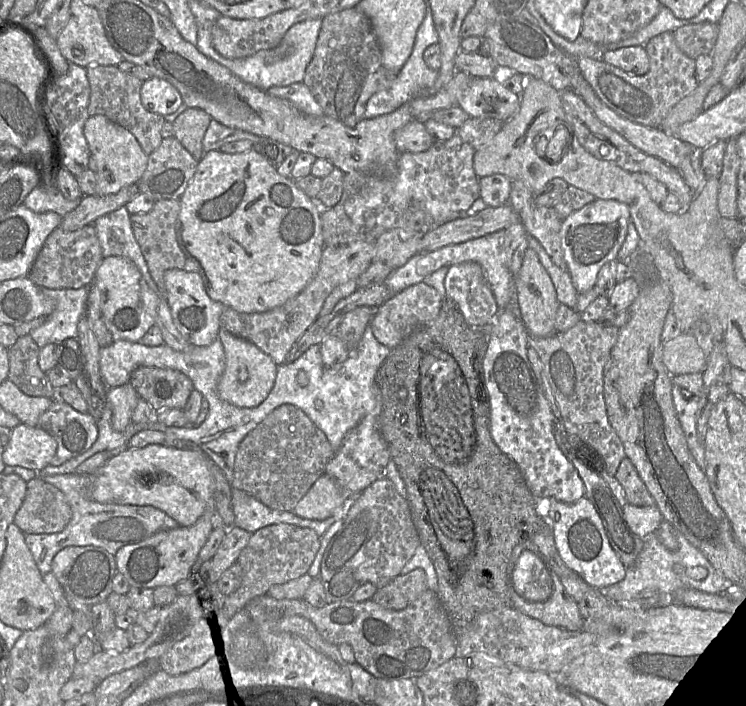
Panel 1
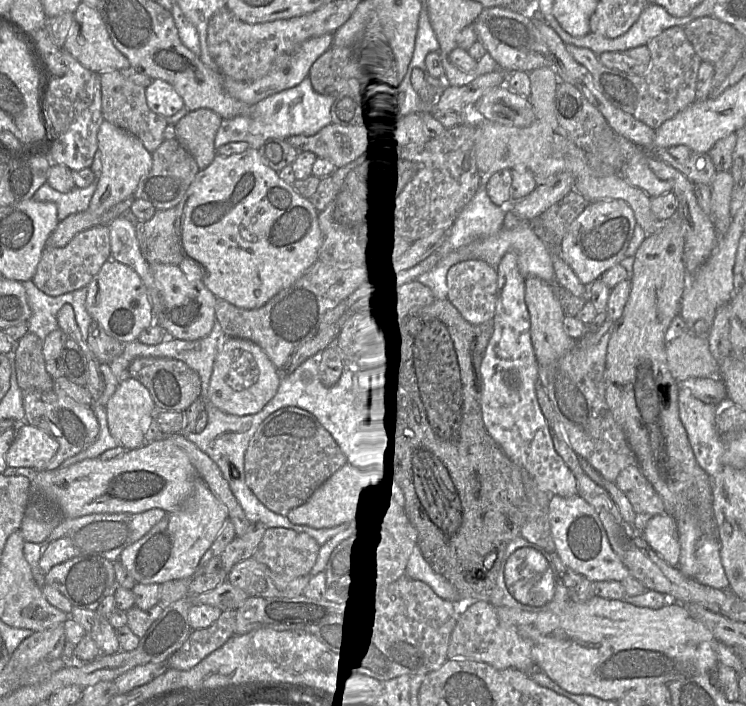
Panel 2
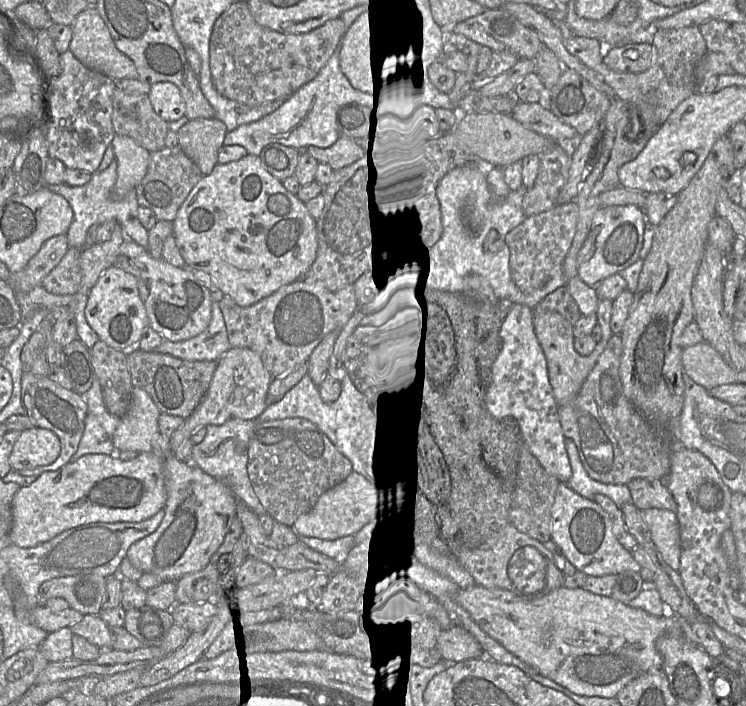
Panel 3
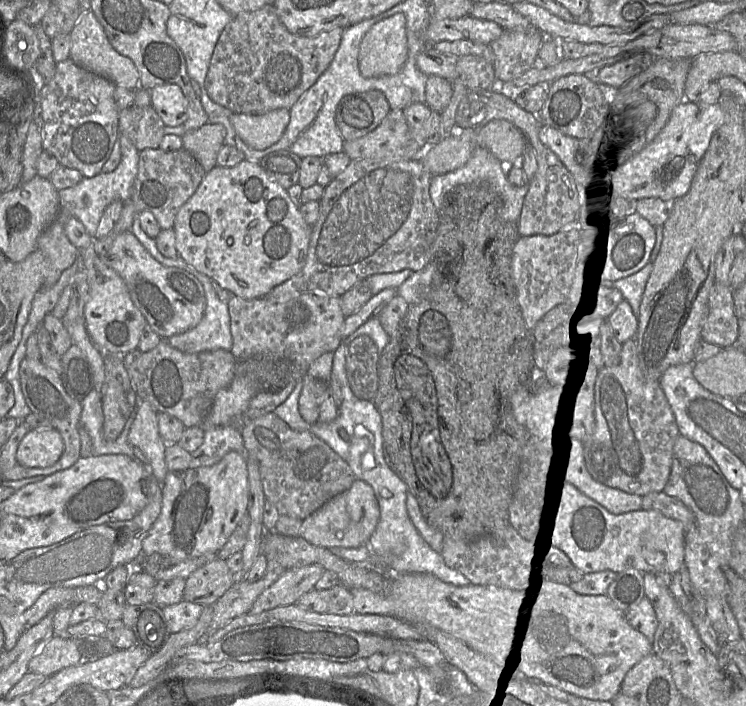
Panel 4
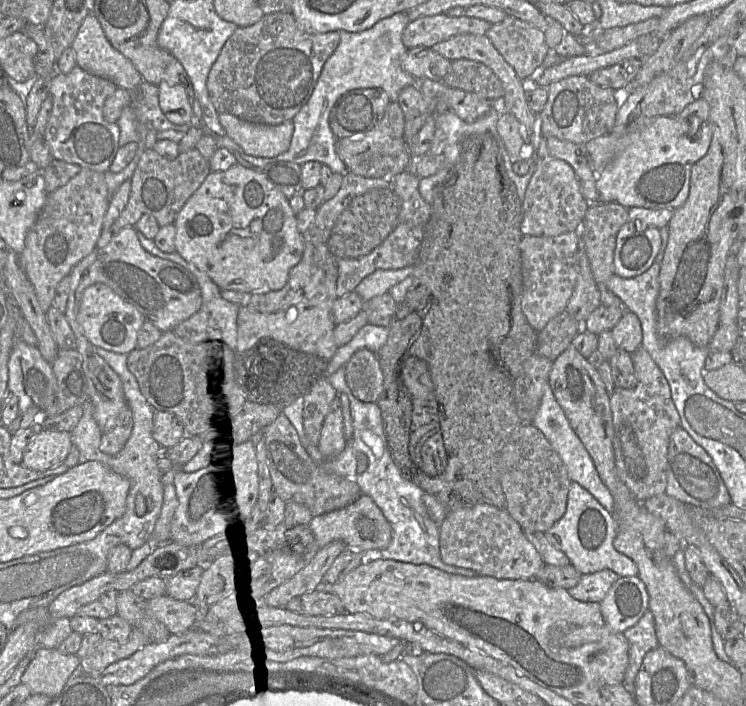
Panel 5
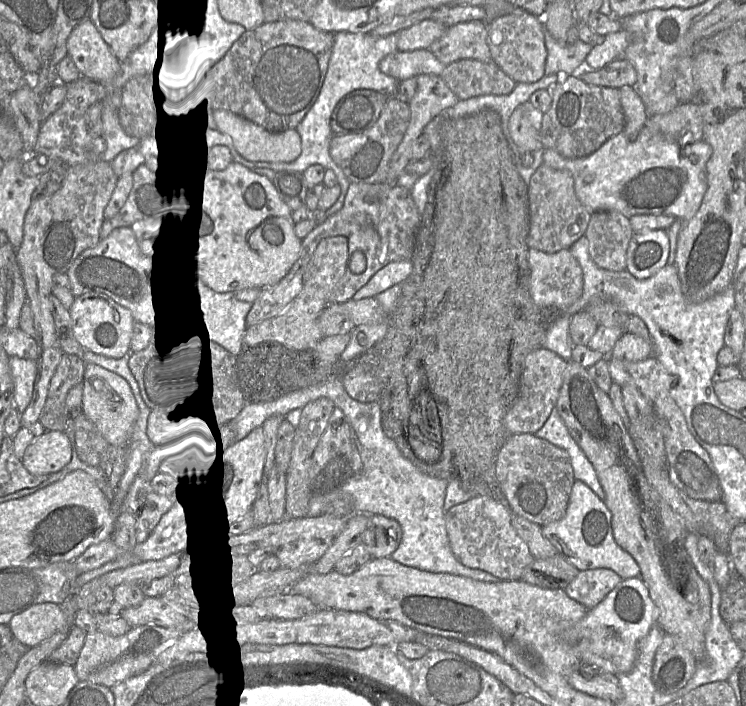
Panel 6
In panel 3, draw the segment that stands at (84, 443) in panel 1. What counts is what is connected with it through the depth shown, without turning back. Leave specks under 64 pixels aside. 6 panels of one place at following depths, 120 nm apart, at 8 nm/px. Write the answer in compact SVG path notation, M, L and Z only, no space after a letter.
M23 372L21 377L21 399L26 410L26 415L32 420L35 426L48 429L58 436L61 451L58 458L49 465L17 472L23 476L38 477L43 472L58 470L71 462L71 458L78 449L81 441L85 428L85 419L88 415L88 406L82 396L72 390L63 388L51 380L49 376L41 377Z

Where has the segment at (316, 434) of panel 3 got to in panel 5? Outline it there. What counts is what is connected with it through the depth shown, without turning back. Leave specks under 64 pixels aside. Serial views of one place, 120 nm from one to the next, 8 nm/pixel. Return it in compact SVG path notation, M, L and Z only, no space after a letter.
M283 413L262 430L262 437L274 493L285 502L303 504L315 517L343 508L361 494L354 480L327 472L321 467L321 461L315 461L309 455L296 429Z

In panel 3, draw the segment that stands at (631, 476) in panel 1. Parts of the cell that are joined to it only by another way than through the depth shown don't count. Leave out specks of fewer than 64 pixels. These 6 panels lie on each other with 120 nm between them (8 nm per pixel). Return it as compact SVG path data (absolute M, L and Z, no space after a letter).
M635 478L627 487L631 502L638 510L658 508L676 513L677 504L669 492L665 479Z

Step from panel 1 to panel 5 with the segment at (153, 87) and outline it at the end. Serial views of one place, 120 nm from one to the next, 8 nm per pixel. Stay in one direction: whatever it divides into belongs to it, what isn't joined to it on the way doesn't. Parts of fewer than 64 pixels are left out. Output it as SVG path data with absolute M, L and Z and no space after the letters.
M162 81L159 86L159 106L173 124L185 125L193 121L193 109L186 90L180 85Z

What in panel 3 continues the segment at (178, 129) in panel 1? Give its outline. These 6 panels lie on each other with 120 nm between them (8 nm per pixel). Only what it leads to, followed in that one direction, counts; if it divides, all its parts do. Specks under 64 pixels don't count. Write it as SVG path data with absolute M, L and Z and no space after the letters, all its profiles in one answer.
M214 117L189 120L177 131L178 146L200 168L203 175L208 175L218 163L218 153L224 146L227 132L226 125Z

